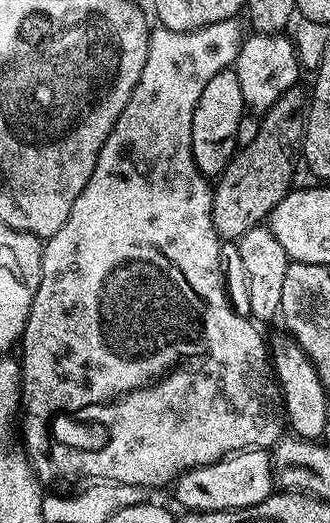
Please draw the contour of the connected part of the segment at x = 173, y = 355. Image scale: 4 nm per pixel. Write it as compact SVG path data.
M237 18L225 19L212 25L204 25L195 31L173 31L161 25L151 30L144 73L140 73L140 81L136 81L136 89L132 89L132 97L128 97L128 105L124 105L124 113L120 113L108 141L104 141L100 157L96 161L96 169L92 177L88 177L88 185L84 185L80 197L76 197L76 202L72 204L68 221L64 221L64 225L56 229L54 236L45 240L42 249L40 285L36 289L36 297L32 301L32 309L28 313L26 328L22 330L20 340L22 397L28 397L28 401L34 401L34 397L56 395L114 397L118 391L124 391L126 397L132 397L132 421L142 425L118 425L118 431L122 429L122 443L126 443L128 439L128 453L126 447L122 447L124 457L120 459L124 461L110 467L108 481L111 483L127 483L147 489L162 487L165 483L167 486L188 469L225 459L236 451L273 448L274 444L283 438L288 427L286 406L282 403L282 390L278 387L278 378L274 375L274 367L270 363L267 340L262 340L261 333L257 331L259 328L247 316L238 315L232 310L226 296L226 286L220 269L220 240L212 225L214 189L211 180L200 173L192 157L192 113L196 113L196 101L200 101L204 85L208 85L208 81L216 77L216 73L233 68L244 38L244 30L242 31L238 22Z

